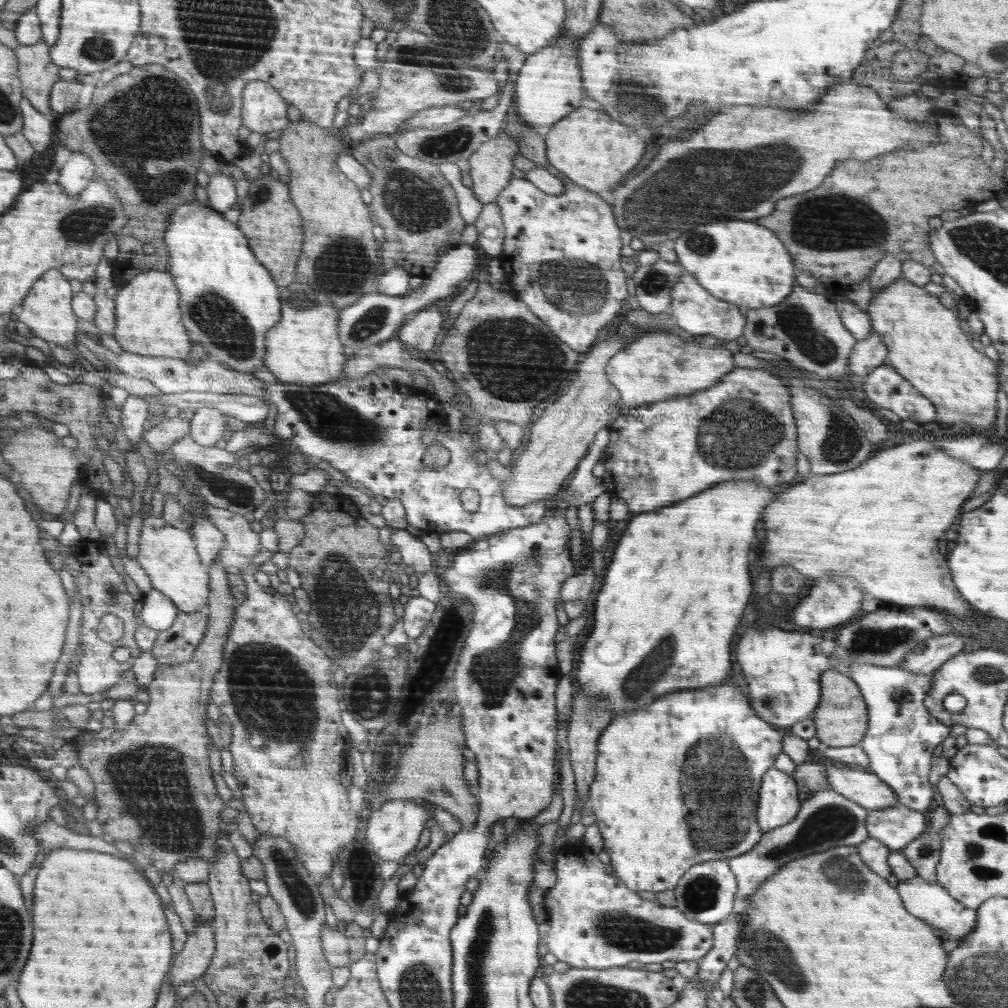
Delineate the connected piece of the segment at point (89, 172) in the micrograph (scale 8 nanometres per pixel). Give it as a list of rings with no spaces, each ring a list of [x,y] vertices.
[[[84,152],[73,153],[70,162],[62,169],[59,180],[72,197],[80,195],[96,176],[97,168],[94,159]]]

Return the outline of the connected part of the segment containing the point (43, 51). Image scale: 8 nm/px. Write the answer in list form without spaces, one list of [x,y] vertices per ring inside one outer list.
[[[42,41],[32,46],[19,45],[17,54],[20,60],[20,78],[24,79],[24,94],[28,100],[43,112],[53,112],[52,93],[55,84],[60,82],[60,67],[53,60],[51,45]]]

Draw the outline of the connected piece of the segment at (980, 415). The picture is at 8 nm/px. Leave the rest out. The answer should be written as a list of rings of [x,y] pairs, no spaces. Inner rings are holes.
[[[898,277],[896,281],[890,282],[882,292],[877,293],[866,314],[871,319],[871,329],[878,334],[886,347],[888,347],[885,364],[892,366],[904,380],[910,382],[920,394],[926,396],[936,408],[936,426],[947,428],[956,422],[966,422],[968,429],[966,433],[974,435],[986,435],[984,430],[992,430],[996,422],[996,396],[998,396],[998,376],[996,376],[996,362],[986,358],[984,354],[978,354],[968,336],[960,330],[952,309],[944,307],[939,298],[931,296],[922,287]]]

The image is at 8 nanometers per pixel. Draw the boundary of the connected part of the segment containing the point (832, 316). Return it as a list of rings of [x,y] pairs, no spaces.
[[[794,286],[793,290],[775,306],[751,308],[747,312],[746,337],[751,350],[773,352],[780,358],[792,362],[795,366],[818,374],[820,379],[848,378],[848,358],[852,354],[857,339],[843,326],[834,301],[829,294],[819,294],[802,286]]]

